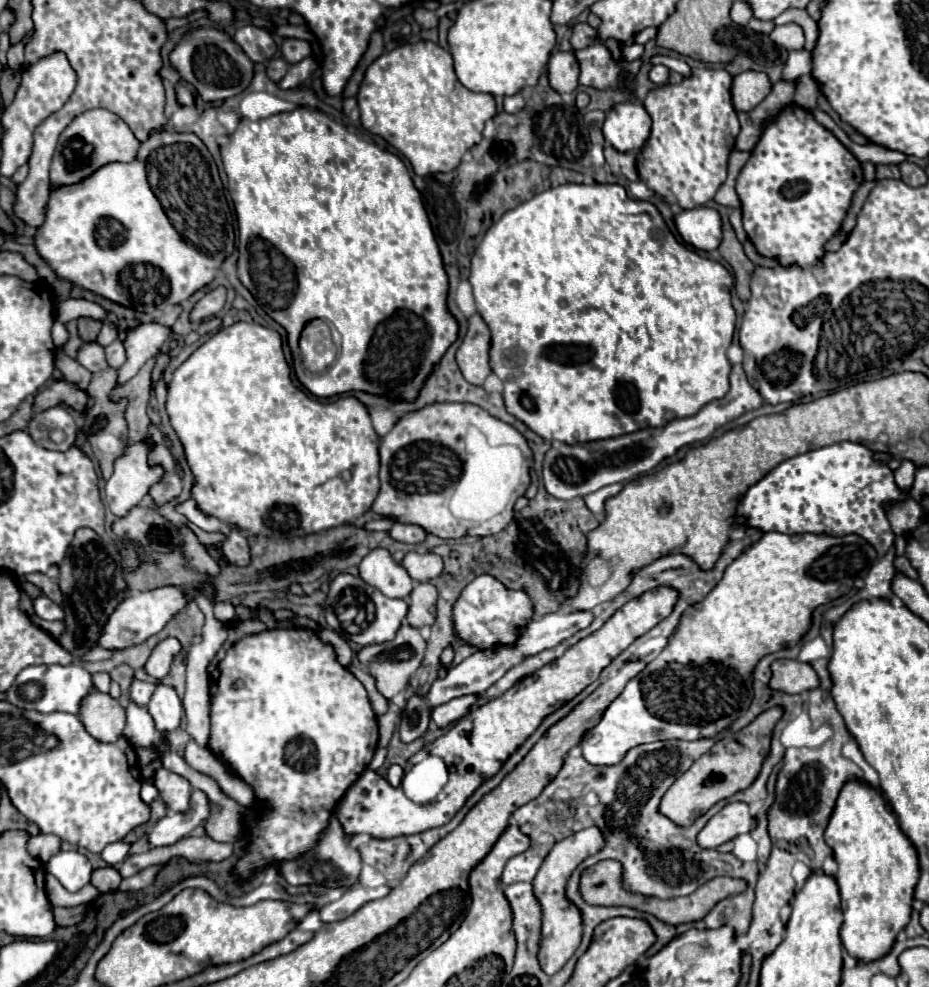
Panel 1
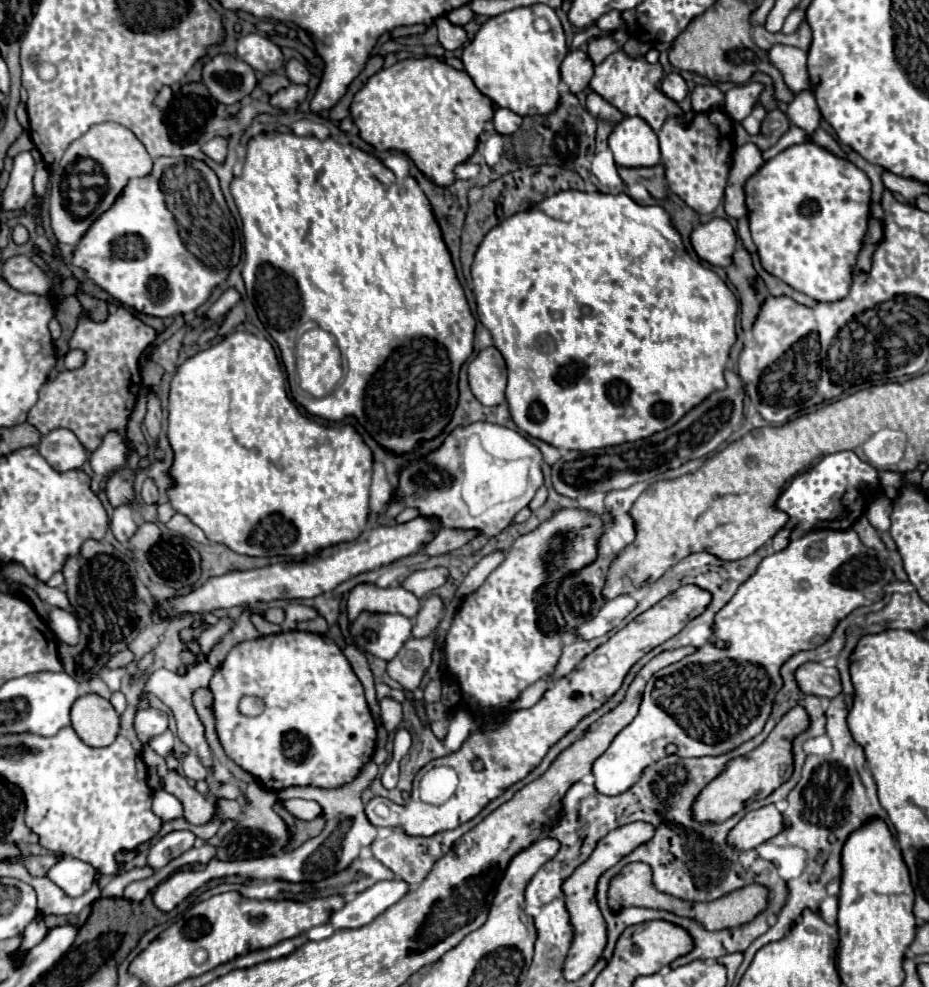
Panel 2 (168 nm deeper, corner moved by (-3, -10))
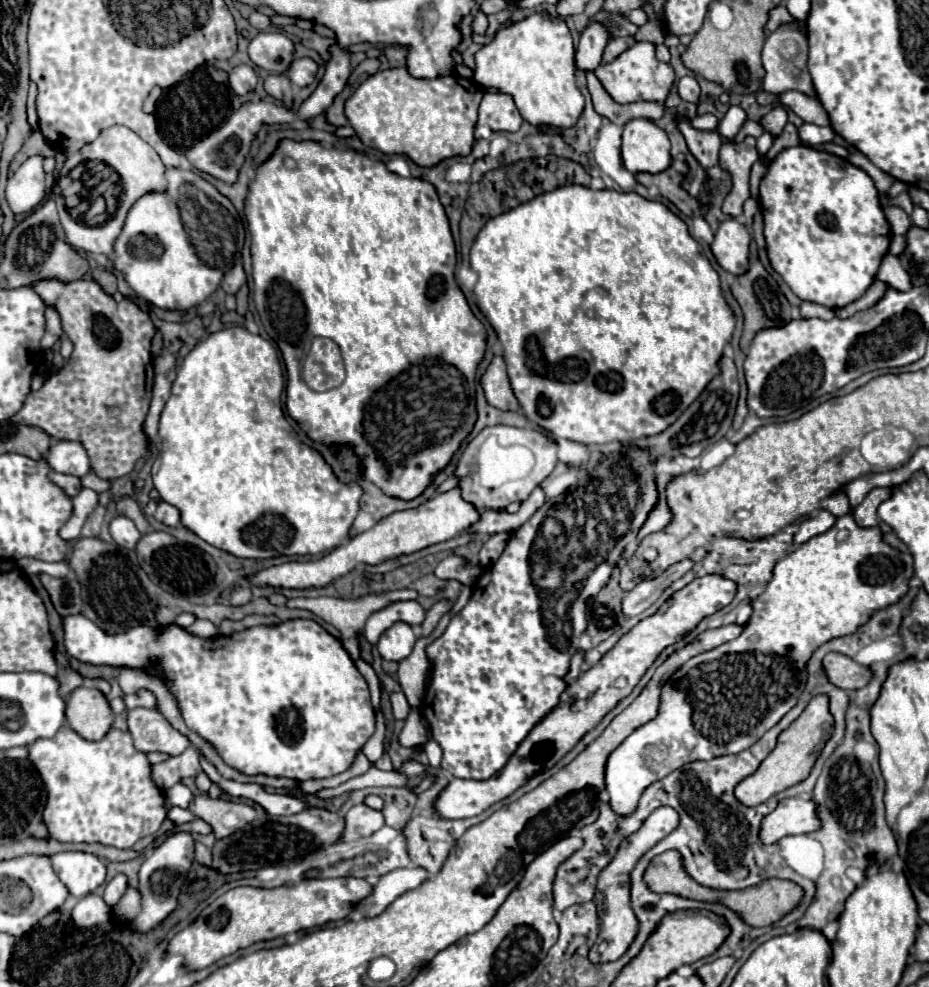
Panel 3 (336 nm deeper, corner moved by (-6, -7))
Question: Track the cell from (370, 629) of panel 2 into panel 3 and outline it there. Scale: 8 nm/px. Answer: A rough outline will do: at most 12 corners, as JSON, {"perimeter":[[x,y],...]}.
{"perimeter":[[398,621],[380,635],[378,651],[388,661],[410,655],[414,629]]}

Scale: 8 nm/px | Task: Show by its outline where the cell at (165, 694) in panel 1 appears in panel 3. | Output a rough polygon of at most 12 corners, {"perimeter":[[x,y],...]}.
{"perimeter":[[156,707],[128,711],[136,749],[180,755],[190,745]]}

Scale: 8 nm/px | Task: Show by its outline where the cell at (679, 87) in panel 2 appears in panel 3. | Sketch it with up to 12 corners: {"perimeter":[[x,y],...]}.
{"perimeter":[[694,77],[678,81],[678,95],[696,103],[700,99],[700,87]]}

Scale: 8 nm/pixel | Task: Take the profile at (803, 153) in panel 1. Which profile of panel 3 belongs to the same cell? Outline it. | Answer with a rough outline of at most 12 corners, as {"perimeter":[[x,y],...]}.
{"perimeter":[[814,147],[768,165],[770,265],[840,309],[888,251],[878,191]]}

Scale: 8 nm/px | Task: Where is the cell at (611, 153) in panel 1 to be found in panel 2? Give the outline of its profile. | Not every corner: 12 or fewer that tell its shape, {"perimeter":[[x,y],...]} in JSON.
{"perimeter":[[665,166],[619,168],[627,186],[643,184],[657,200],[667,198]]}

